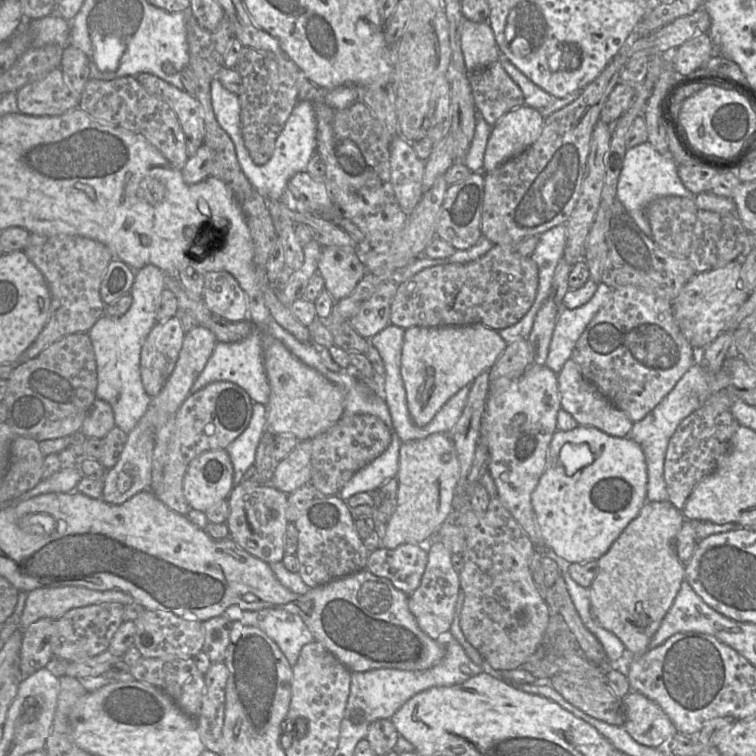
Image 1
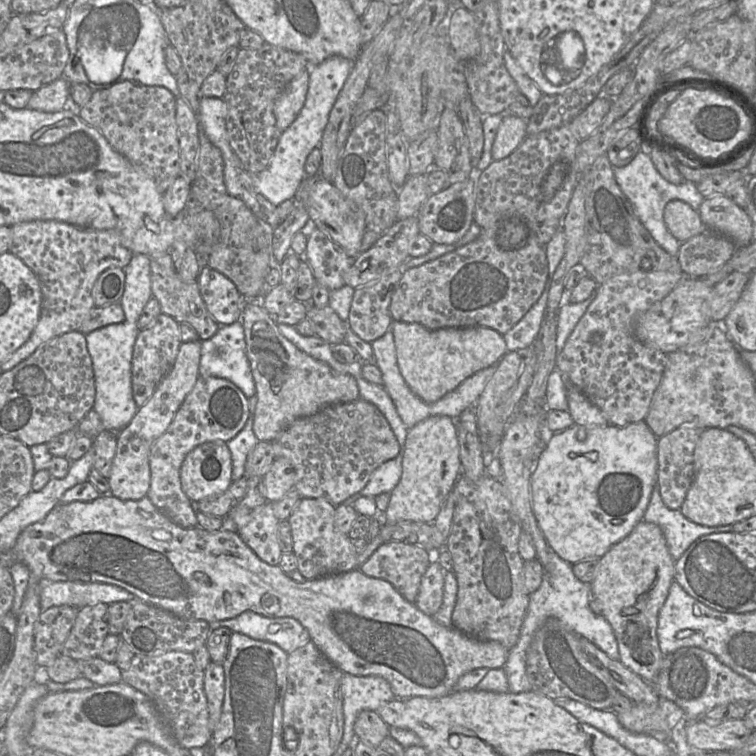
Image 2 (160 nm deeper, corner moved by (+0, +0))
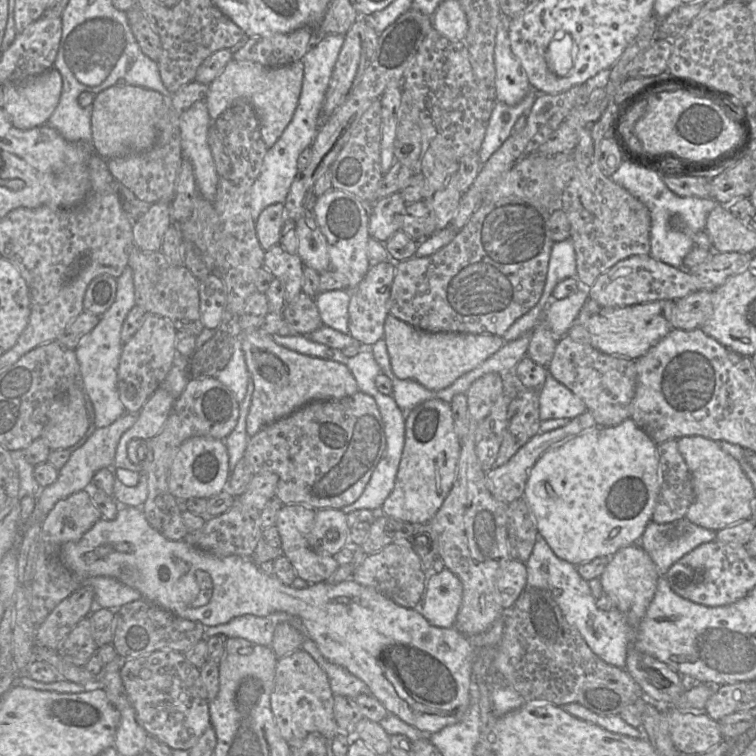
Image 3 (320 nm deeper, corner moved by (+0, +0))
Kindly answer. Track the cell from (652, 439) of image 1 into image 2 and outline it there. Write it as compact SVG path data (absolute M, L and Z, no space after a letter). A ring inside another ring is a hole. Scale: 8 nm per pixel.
M657 483L653 487L643 520L661 528L669 553L675 561L700 537L733 530L732 525L710 527L694 523L687 519L679 509L666 507L661 499Z

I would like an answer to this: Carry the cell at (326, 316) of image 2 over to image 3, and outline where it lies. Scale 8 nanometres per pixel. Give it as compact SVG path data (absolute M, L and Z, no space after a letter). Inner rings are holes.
M303 292L291 303L286 303L281 314L284 321L300 335L309 335L323 325L315 297Z

